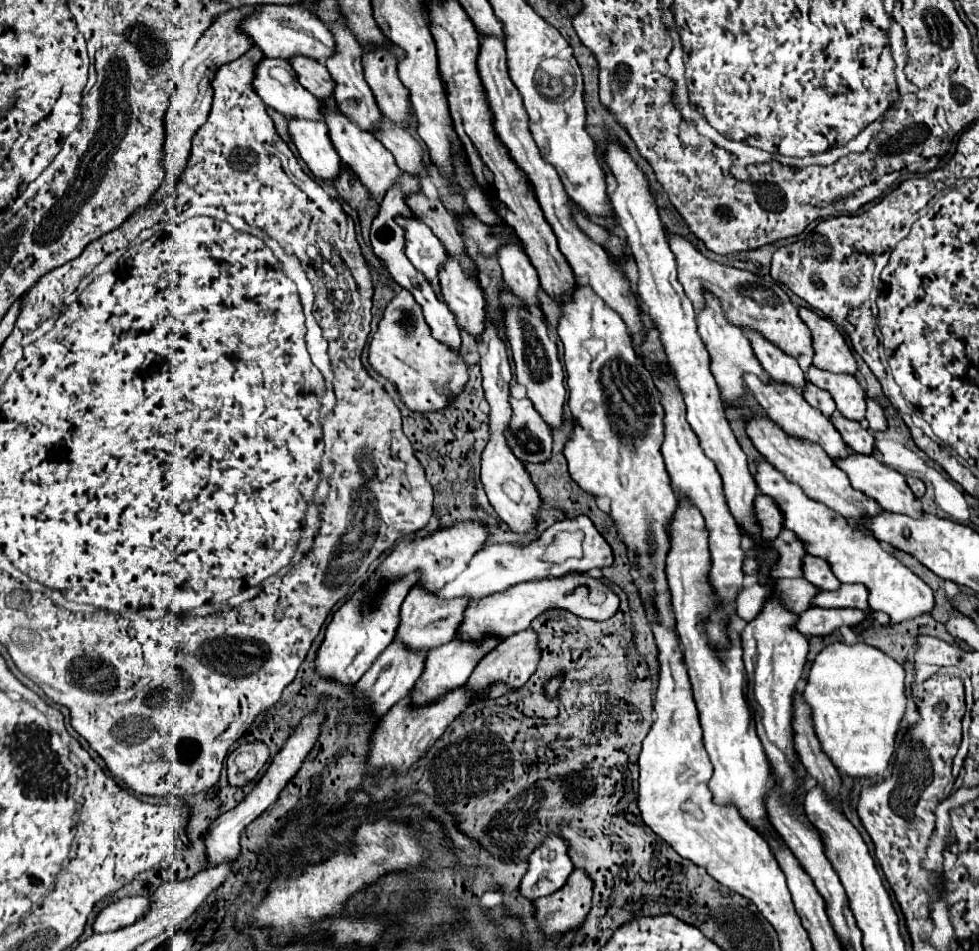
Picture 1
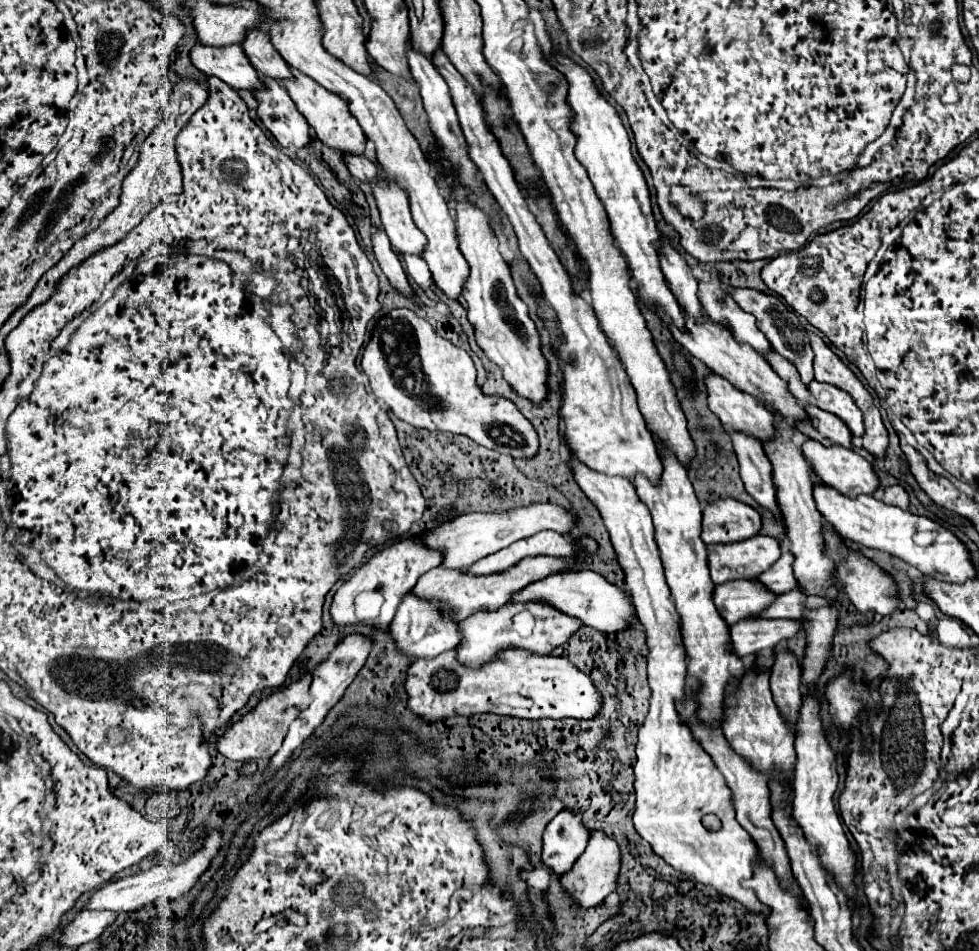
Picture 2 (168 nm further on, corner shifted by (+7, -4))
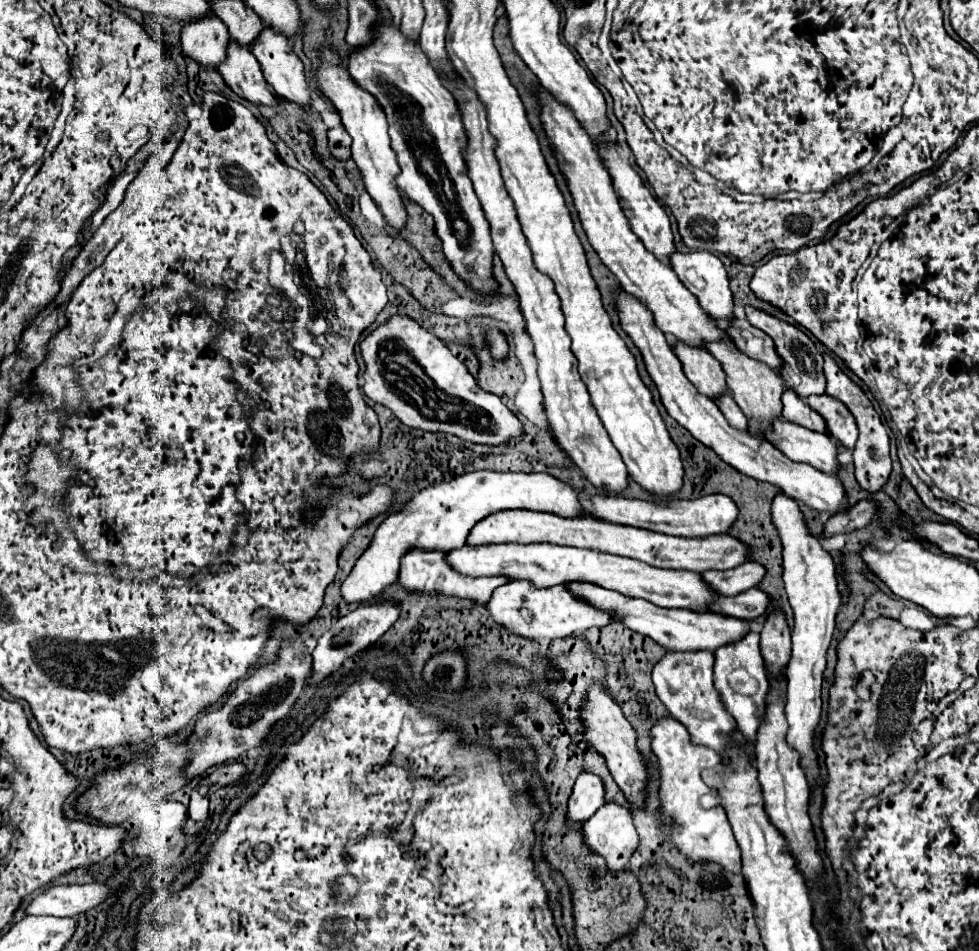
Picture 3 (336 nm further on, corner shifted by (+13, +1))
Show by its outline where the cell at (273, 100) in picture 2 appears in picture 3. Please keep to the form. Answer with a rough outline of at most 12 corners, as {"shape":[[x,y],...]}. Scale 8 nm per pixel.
{"shape":[[230,40],[216,70],[238,96],[278,106],[250,48]]}

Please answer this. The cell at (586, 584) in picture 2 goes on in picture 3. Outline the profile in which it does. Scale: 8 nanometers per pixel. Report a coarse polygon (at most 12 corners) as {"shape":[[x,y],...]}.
{"shape":[[588,582],[566,584],[666,650],[710,650],[750,632],[746,620],[660,608]]}

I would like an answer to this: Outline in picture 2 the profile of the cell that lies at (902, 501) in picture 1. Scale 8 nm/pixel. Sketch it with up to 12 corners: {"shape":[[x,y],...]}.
{"shape":[[806,439],[814,473],[848,497],[874,495],[880,479],[852,449]]}

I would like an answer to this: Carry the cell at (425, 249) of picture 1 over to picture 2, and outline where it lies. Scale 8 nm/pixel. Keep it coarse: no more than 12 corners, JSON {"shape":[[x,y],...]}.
{"shape":[[388,175],[372,191],[398,255],[424,255],[408,195]]}

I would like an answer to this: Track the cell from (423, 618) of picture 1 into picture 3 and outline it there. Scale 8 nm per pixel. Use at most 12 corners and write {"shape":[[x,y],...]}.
{"shape":[[558,544],[448,552],[472,578],[538,588],[590,582],[664,608],[706,612],[696,572]]}

